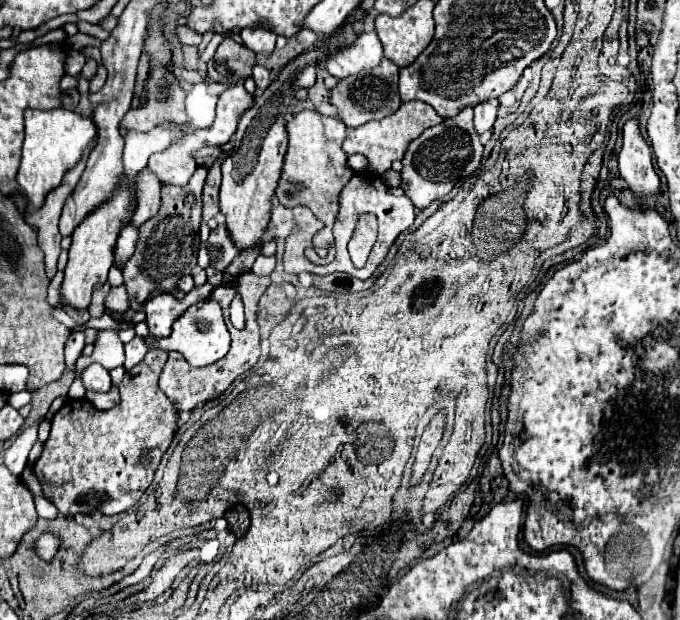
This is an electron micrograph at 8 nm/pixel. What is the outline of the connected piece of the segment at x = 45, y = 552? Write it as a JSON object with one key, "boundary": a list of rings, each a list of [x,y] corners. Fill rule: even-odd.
{"boundary":[[[44,533],[44,535],[38,539],[38,543],[36,543],[36,551],[38,551],[38,555],[40,555],[42,559],[50,561],[50,559],[54,557],[56,549],[58,549],[58,543],[60,543],[60,541],[58,541],[56,535]]]}

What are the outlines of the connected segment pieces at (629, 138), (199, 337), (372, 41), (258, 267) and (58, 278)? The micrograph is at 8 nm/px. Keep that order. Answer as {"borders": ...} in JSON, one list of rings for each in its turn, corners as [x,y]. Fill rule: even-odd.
{"borders":[[[[630,119],[624,125],[624,145],[618,153],[620,175],[636,199],[656,197],[660,193],[660,177],[652,167],[652,151],[642,139],[638,121]]],[[[210,299],[202,301],[202,303],[196,303],[196,305],[190,305],[186,309],[186,313],[174,323],[174,329],[172,329],[170,337],[154,340],[156,347],[160,347],[164,351],[182,353],[186,357],[186,361],[194,367],[206,367],[206,365],[214,363],[216,359],[222,359],[230,349],[230,333],[224,325],[222,311],[220,311],[218,303],[210,303]]],[[[374,31],[360,33],[356,43],[338,51],[326,61],[326,71],[336,79],[344,79],[360,73],[362,69],[372,69],[382,61],[382,43]]],[[[260,255],[260,257],[256,259],[252,271],[254,271],[256,275],[270,275],[272,269],[274,269],[274,265],[276,265],[276,257],[264,257],[264,255]]],[[[57,271],[55,276],[51,279],[50,284],[48,286],[48,303],[53,307],[59,305],[61,303],[59,289],[64,279],[64,272]]]]}

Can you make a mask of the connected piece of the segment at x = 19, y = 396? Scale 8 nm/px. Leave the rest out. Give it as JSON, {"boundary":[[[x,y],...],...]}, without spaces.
{"boundary":[[[20,391],[20,393],[10,395],[10,397],[8,397],[8,403],[10,403],[14,409],[20,409],[20,407],[24,407],[26,403],[30,403],[30,399],[32,399],[32,393],[30,393],[30,391]]]}

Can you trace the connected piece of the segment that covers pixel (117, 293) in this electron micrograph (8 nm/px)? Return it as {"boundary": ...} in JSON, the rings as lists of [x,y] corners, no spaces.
{"boundary":[[[120,285],[120,287],[114,287],[110,293],[108,293],[108,297],[106,297],[106,307],[110,309],[110,311],[118,311],[118,313],[122,313],[122,311],[126,311],[128,309],[128,295],[126,295],[126,289]]]}

